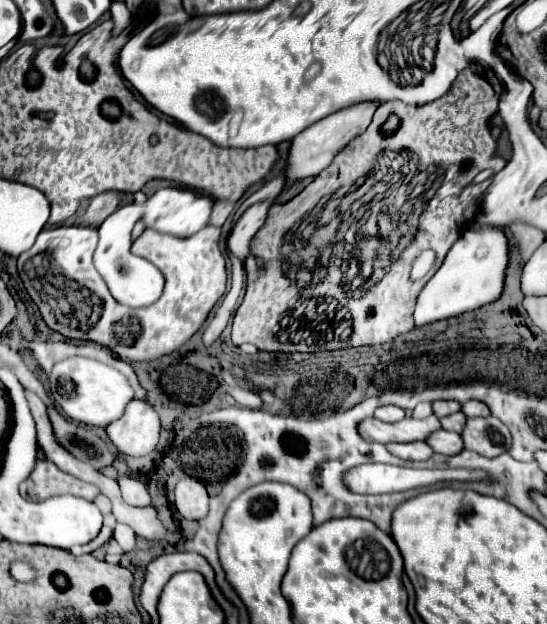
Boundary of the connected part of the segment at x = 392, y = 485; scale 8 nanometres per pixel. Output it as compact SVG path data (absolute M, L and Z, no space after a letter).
M365 463L349 469L343 475L343 483L353 493L391 493L391 491L405 491L415 489L421 485L431 485L441 479L479 479L479 471L467 469L407 469L395 465L379 465L379 463Z

